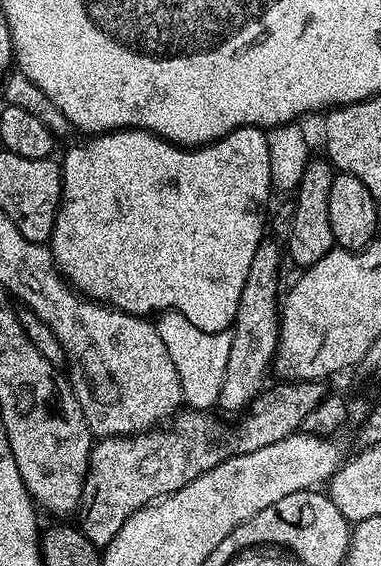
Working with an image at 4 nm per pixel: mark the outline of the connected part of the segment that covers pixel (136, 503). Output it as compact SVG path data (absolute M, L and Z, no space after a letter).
M181 411L176 414L175 420L172 422L173 429L169 429L164 433L164 428L158 427L156 429L150 429L148 433L138 433L136 435L130 435L127 437L106 437L102 436L100 440L96 442L92 450L92 458L88 471L88 480L91 482L91 491L93 487L93 494L91 492L87 497L87 507L89 503L89 510L85 513L85 525L83 524L83 532L85 537L88 538L93 545L98 547L107 547L115 539L117 532L121 530L126 519L131 516L135 511L139 511L145 505L151 505L154 501L169 496L170 493L179 491L187 483L191 483L199 475L203 475L208 469L214 469L221 461L226 461L231 456L230 450L225 449L213 449L213 440L217 437L217 425L213 422L213 413L209 411Z

